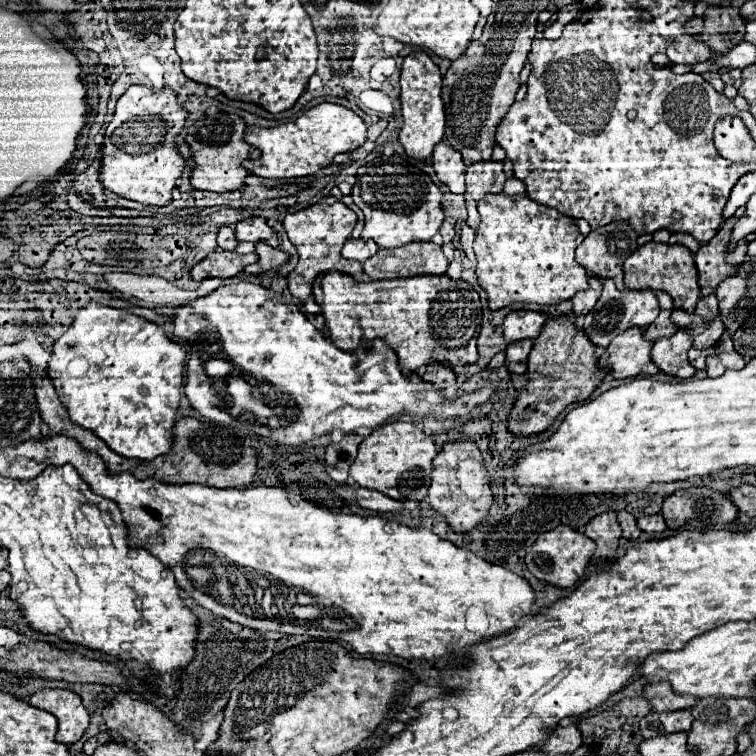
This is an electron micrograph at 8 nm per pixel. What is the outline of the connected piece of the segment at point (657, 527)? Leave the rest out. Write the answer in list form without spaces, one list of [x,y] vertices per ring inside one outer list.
[[[662,514],[642,516],[642,518],[638,520],[638,526],[640,526],[640,530],[650,532],[650,534],[654,534],[654,532],[664,532],[664,530],[666,530],[666,522],[664,522]]]

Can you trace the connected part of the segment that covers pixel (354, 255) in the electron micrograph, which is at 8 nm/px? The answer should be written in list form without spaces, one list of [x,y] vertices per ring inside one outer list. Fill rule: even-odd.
[[[350,238],[344,248],[342,248],[342,256],[344,258],[350,258],[350,260],[358,260],[358,262],[364,262],[368,260],[370,256],[374,256],[378,252],[378,246],[374,240],[354,240]]]

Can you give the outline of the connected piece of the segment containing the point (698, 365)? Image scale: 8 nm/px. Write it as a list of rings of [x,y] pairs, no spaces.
[[[690,348],[690,350],[688,350],[688,360],[692,362],[692,366],[694,366],[696,370],[702,370],[702,368],[704,368],[704,360],[706,360],[706,356],[710,356],[710,354],[714,354],[714,348],[706,348],[706,350]]]

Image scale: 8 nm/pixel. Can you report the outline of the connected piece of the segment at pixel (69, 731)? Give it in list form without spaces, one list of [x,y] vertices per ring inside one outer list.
[[[44,688],[32,694],[28,702],[56,716],[58,720],[56,740],[62,744],[78,742],[88,728],[88,712],[82,706],[82,698],[70,690]]]

